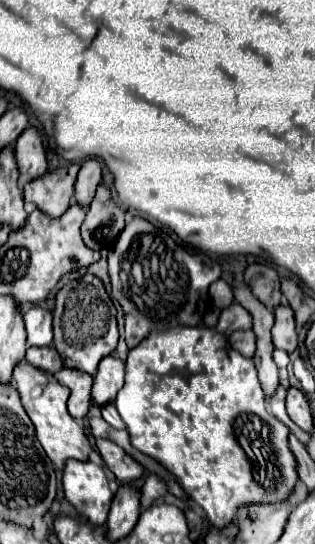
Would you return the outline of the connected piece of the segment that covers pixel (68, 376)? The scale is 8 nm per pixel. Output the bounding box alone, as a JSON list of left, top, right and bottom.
[54,368,94,420]

